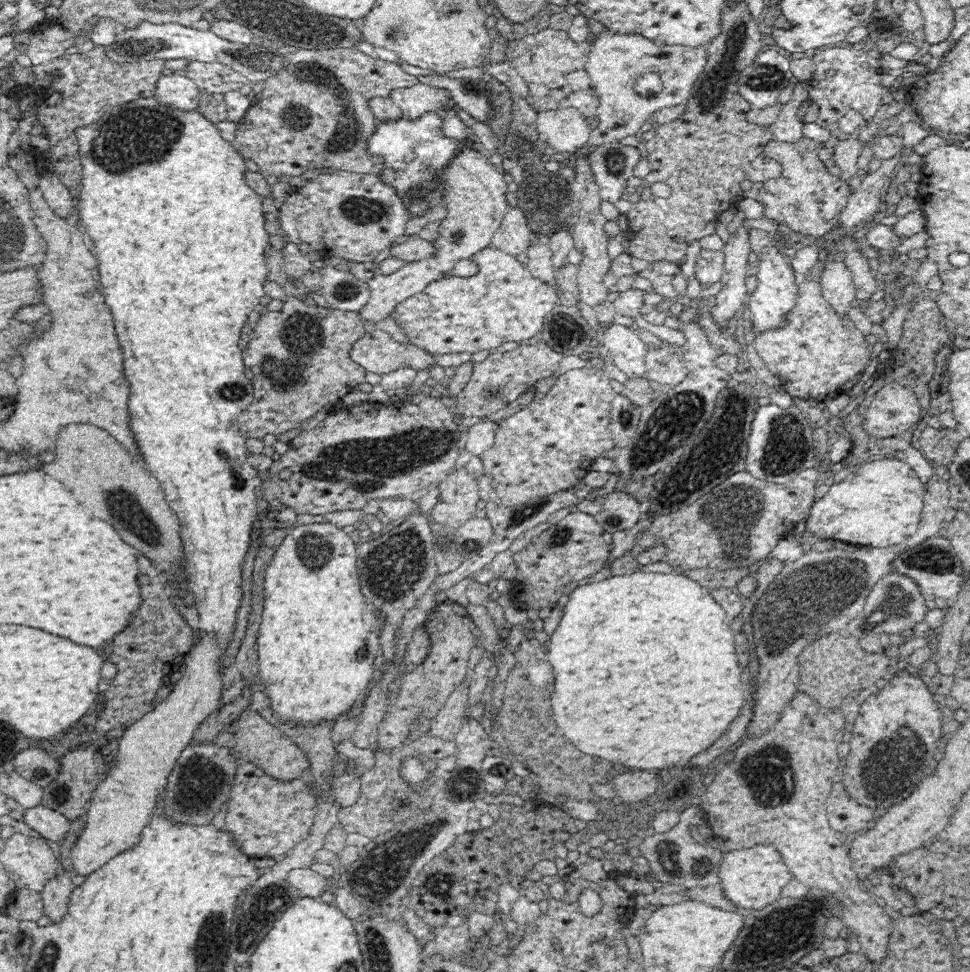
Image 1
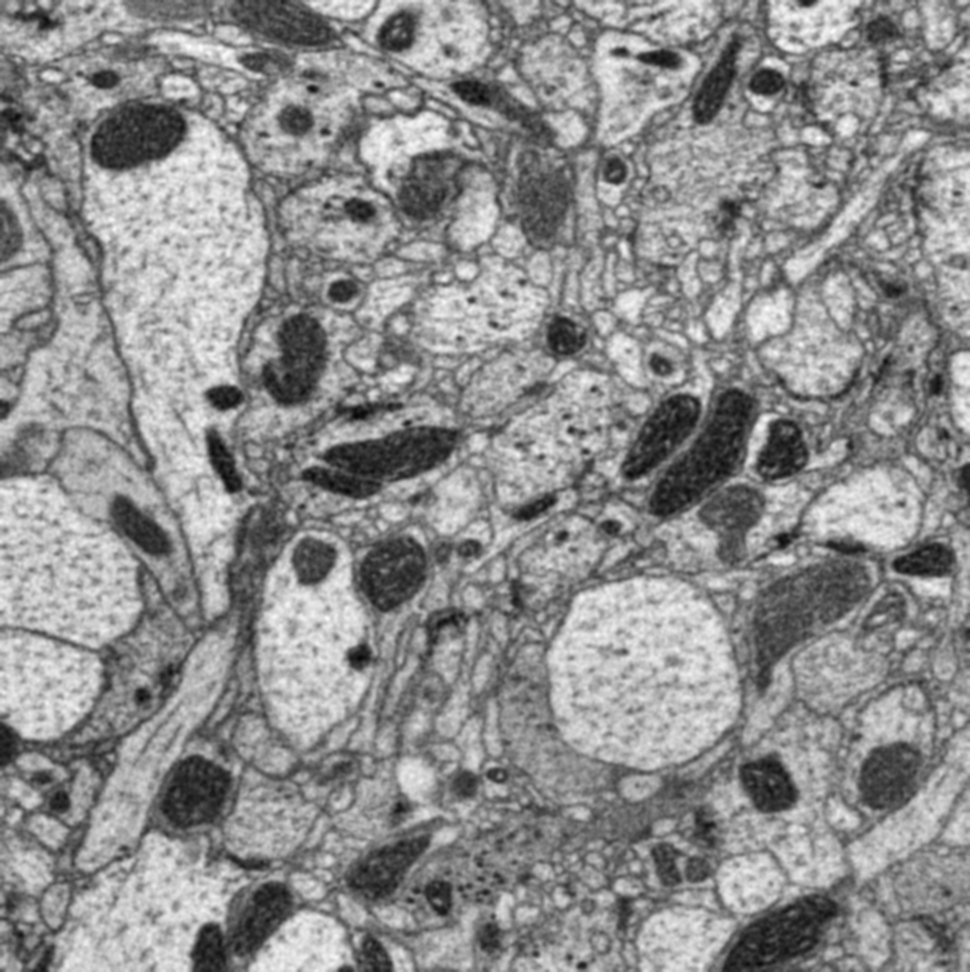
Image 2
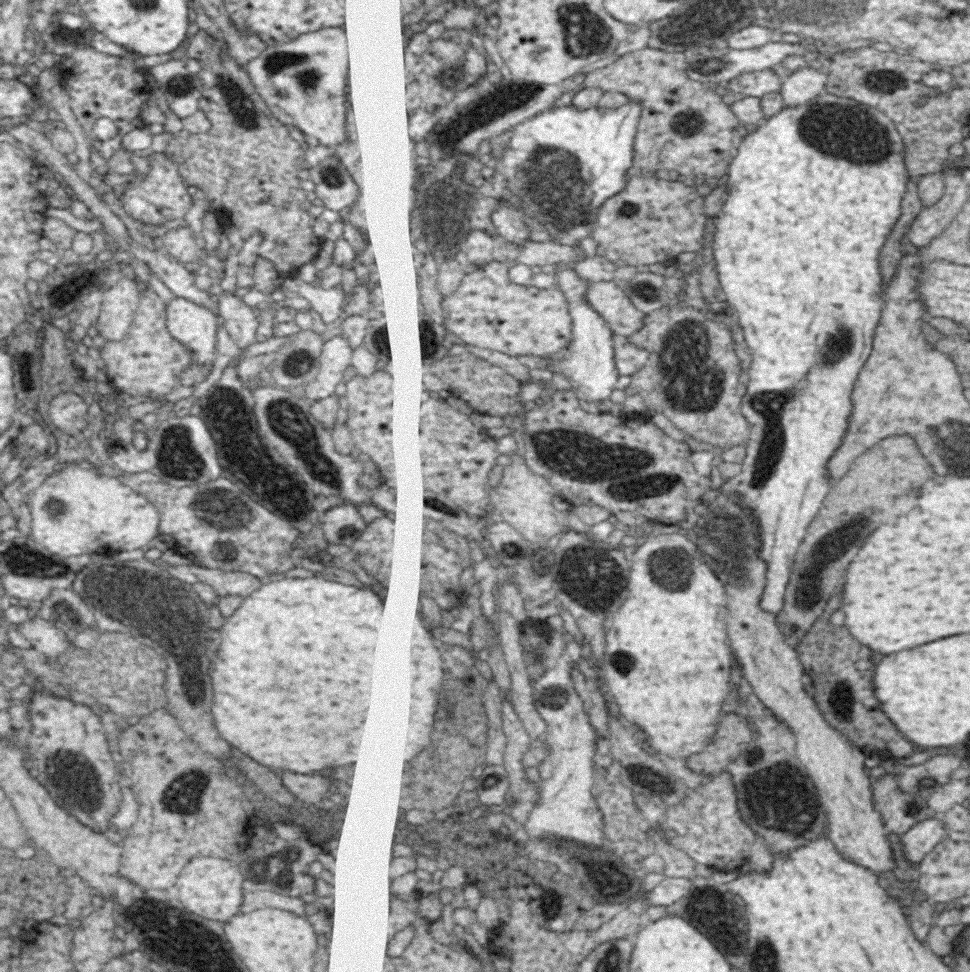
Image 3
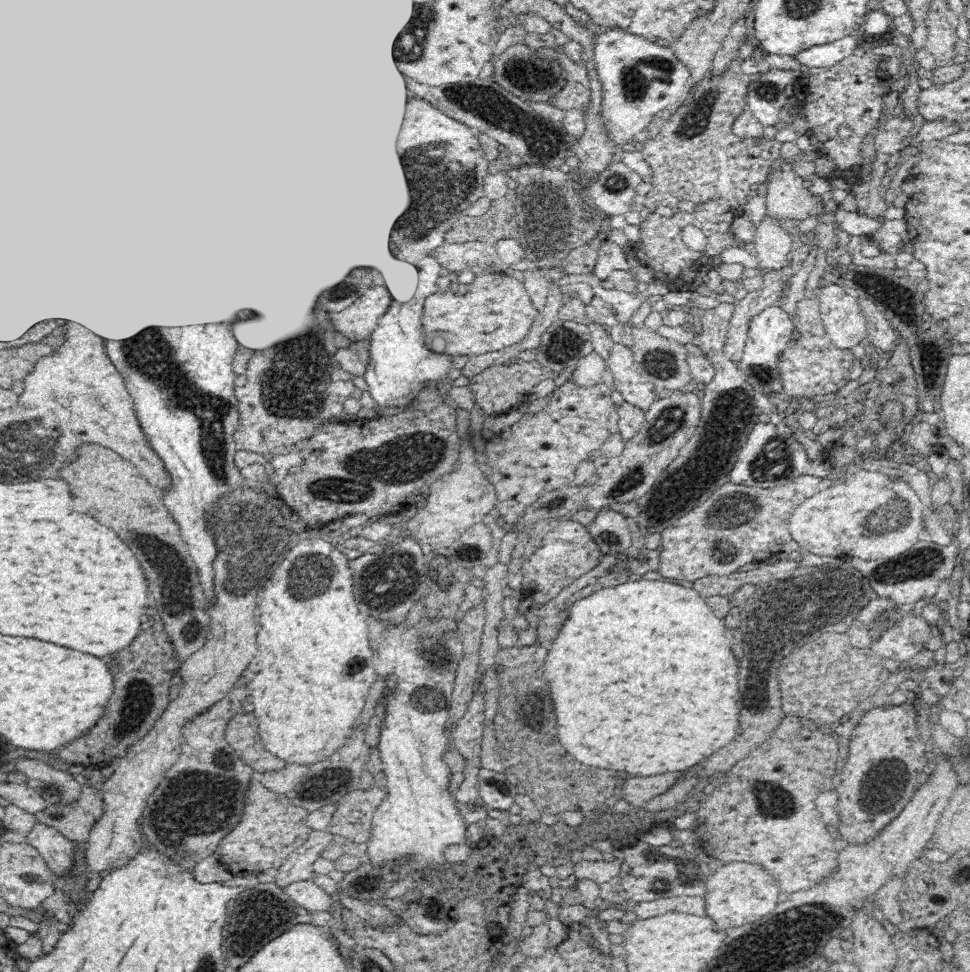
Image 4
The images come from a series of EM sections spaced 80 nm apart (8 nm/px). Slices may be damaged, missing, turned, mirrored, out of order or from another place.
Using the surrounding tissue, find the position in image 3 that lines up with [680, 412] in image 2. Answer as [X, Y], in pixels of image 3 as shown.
[279, 412]

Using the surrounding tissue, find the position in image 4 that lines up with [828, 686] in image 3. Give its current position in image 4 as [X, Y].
[154, 686]

